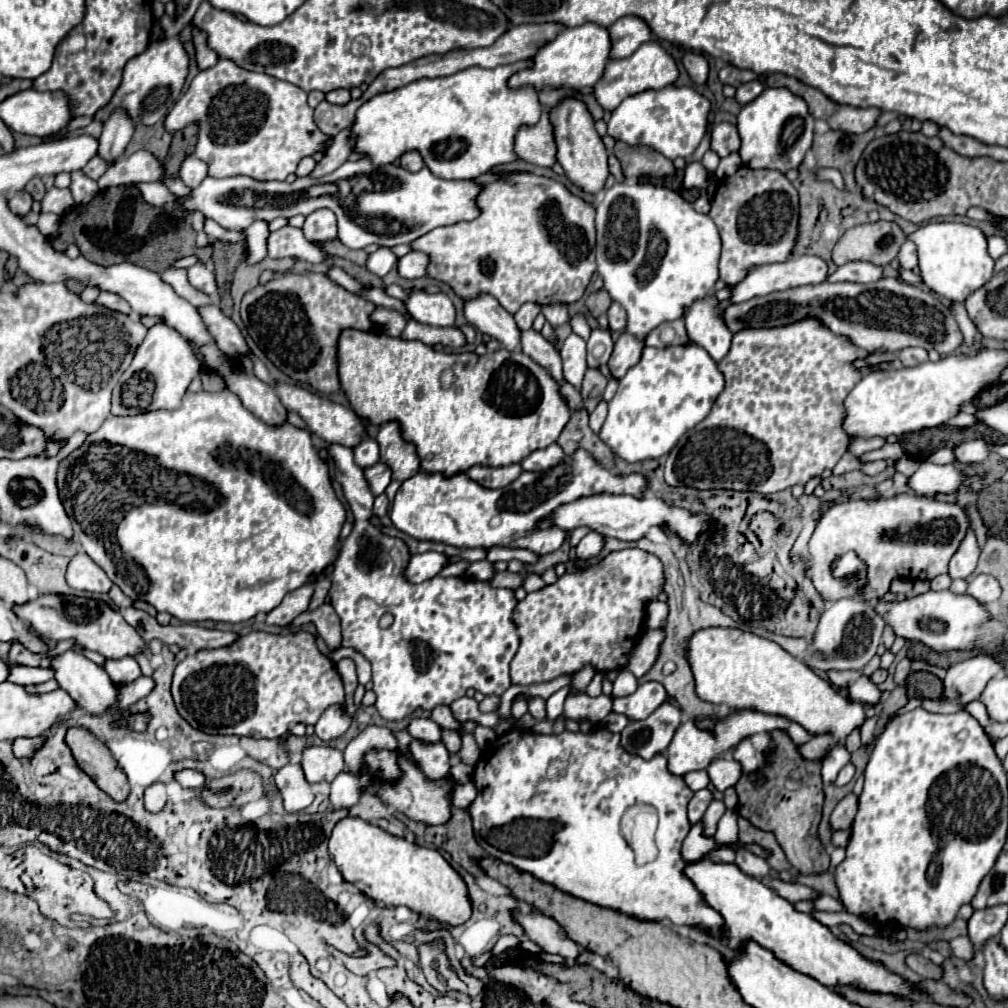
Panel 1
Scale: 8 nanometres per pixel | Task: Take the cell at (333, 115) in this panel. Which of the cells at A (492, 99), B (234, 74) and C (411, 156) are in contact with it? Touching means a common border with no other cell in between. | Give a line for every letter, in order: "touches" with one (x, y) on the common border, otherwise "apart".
A: touches (355, 114)
B: touches (319, 127)
C: apart

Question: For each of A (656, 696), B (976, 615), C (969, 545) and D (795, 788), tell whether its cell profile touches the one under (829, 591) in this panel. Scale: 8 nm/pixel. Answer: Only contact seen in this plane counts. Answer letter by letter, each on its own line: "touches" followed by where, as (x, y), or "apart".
A: apart
B: touches (872, 598)
C: touches (957, 549)
D: apart

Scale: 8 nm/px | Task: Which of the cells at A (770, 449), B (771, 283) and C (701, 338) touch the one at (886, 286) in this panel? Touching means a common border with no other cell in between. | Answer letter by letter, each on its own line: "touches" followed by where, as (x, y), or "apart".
A: touches (806, 317)
B: touches (780, 290)
C: touches (725, 323)

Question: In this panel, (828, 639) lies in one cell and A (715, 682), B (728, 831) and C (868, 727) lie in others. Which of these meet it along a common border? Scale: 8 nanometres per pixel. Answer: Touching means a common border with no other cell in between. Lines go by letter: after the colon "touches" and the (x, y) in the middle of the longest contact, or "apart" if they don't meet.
A: touches (807, 664)
B: apart
C: apart

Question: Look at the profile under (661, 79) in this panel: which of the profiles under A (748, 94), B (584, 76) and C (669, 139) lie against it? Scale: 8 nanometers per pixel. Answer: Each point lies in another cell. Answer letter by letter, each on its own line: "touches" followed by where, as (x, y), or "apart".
A: apart
B: touches (602, 73)
C: touches (640, 93)

